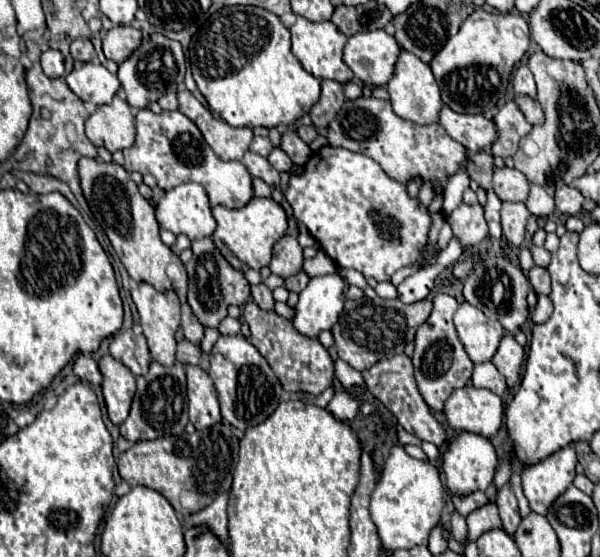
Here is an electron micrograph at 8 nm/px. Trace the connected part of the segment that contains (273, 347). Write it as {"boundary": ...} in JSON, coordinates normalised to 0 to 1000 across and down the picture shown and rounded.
{"boundary":[[[413,540],[403,551],[403,573],[417,583],[417,616],[443,641],[447,655],[467,680],[470,695],[483,706],[507,702],[517,709],[533,709],[543,695],[557,684],[557,648],[547,634],[547,627],[537,623],[537,616],[523,605],[497,598],[487,580],[473,569],[467,569],[457,555],[440,558],[423,540]]]}

